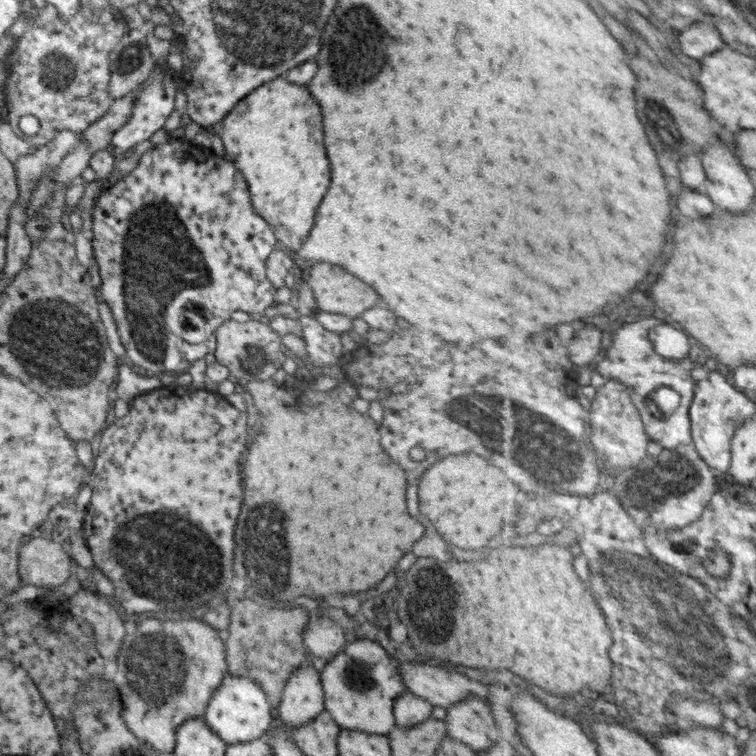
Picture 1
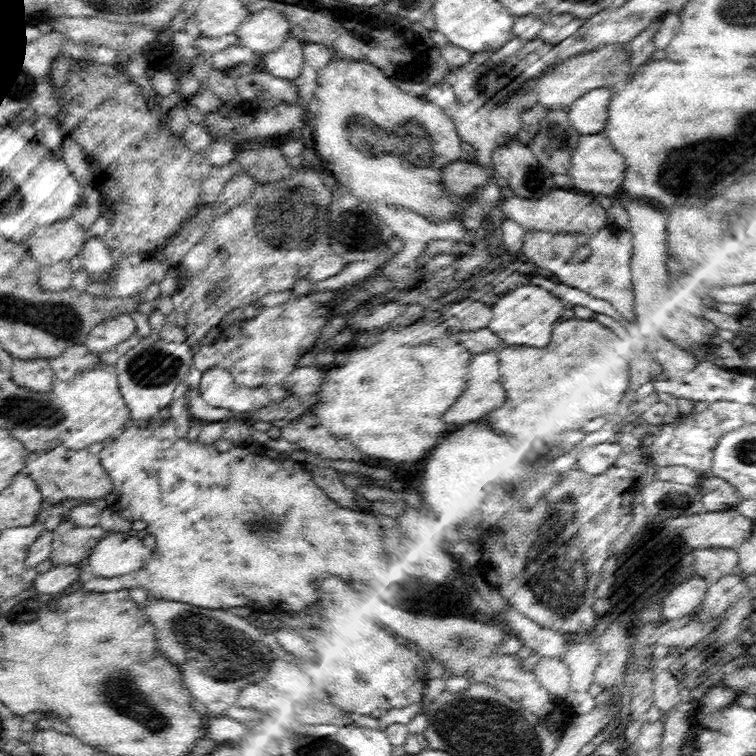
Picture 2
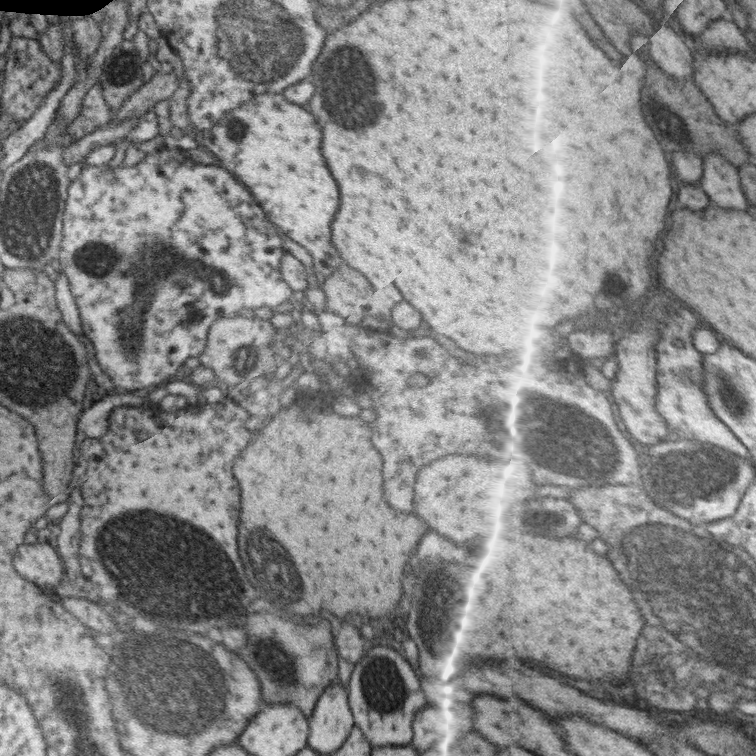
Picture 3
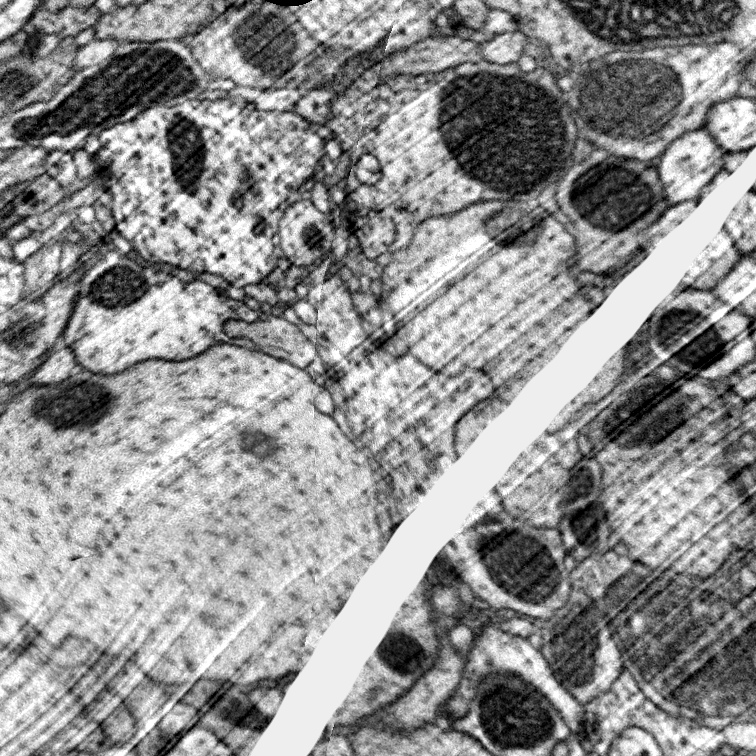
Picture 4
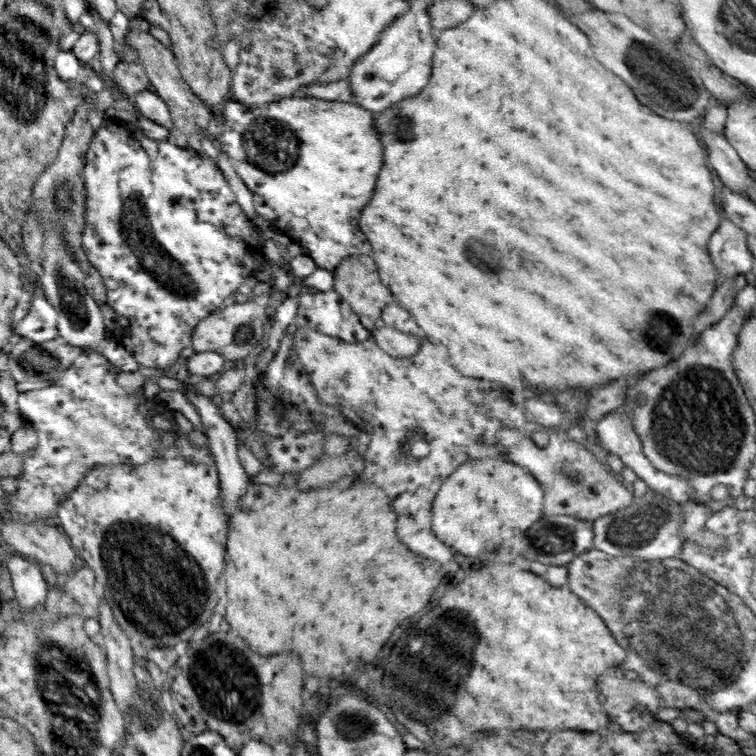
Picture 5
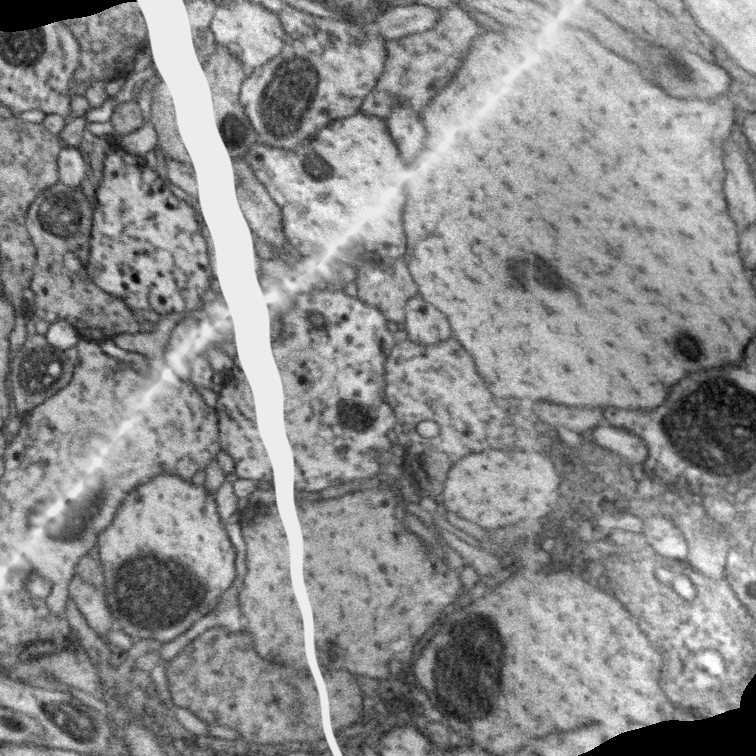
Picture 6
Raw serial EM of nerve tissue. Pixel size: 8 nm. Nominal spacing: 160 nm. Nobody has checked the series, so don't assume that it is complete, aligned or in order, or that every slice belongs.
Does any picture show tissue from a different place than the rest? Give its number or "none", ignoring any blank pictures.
2

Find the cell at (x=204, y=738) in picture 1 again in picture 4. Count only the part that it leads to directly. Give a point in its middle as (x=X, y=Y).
(x=739, y=123)

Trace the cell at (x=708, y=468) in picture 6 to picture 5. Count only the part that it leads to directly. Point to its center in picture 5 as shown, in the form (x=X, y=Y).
(x=694, y=421)

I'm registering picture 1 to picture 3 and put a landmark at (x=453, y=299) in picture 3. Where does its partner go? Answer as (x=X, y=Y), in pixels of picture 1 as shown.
(x=436, y=298)

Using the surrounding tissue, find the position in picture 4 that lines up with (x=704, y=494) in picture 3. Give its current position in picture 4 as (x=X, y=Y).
(x=587, y=664)

